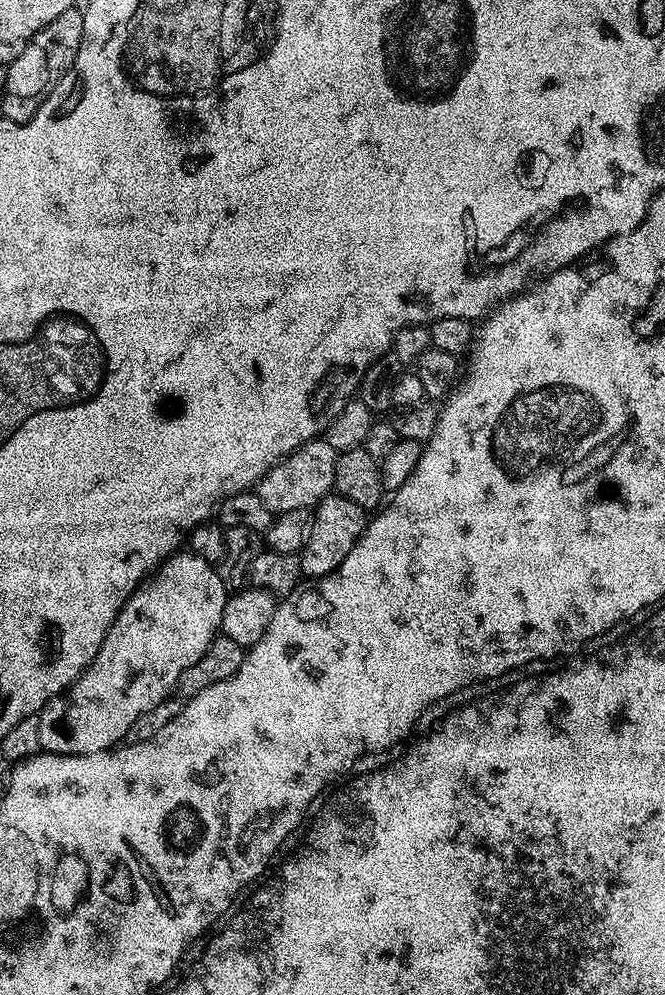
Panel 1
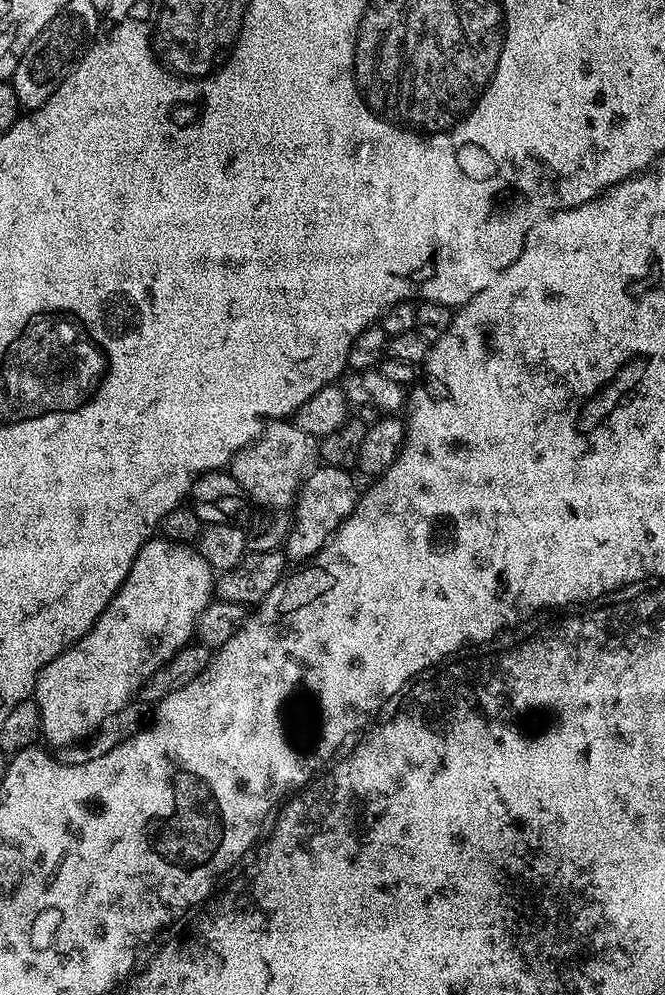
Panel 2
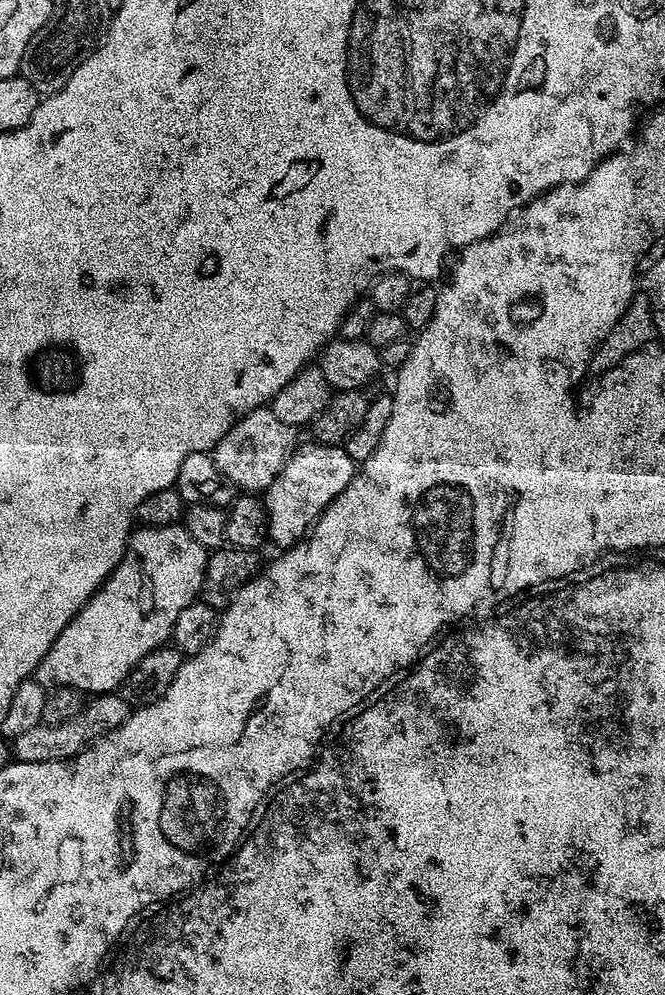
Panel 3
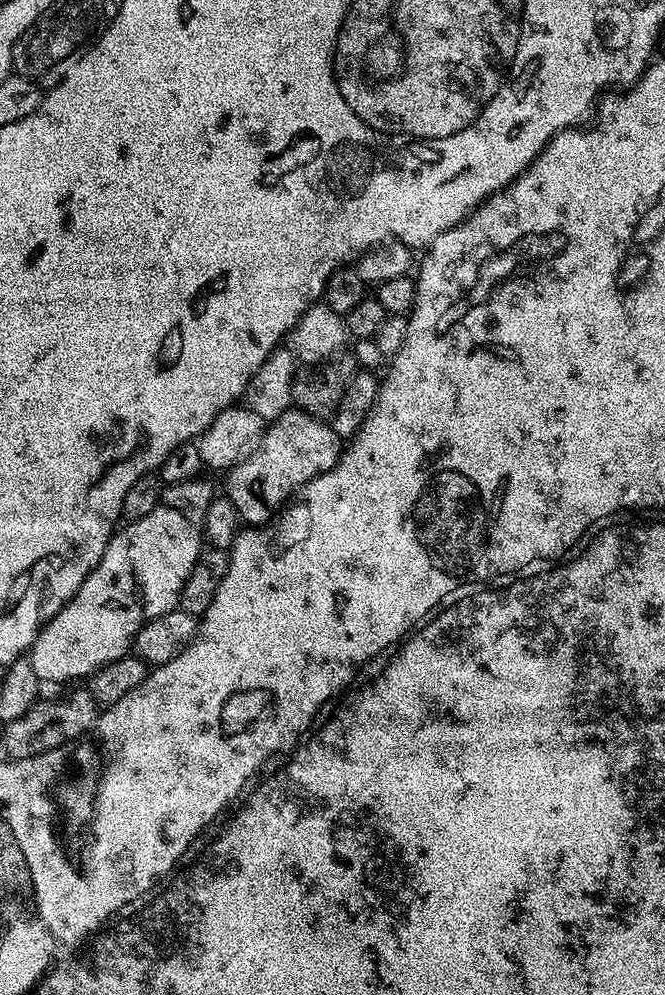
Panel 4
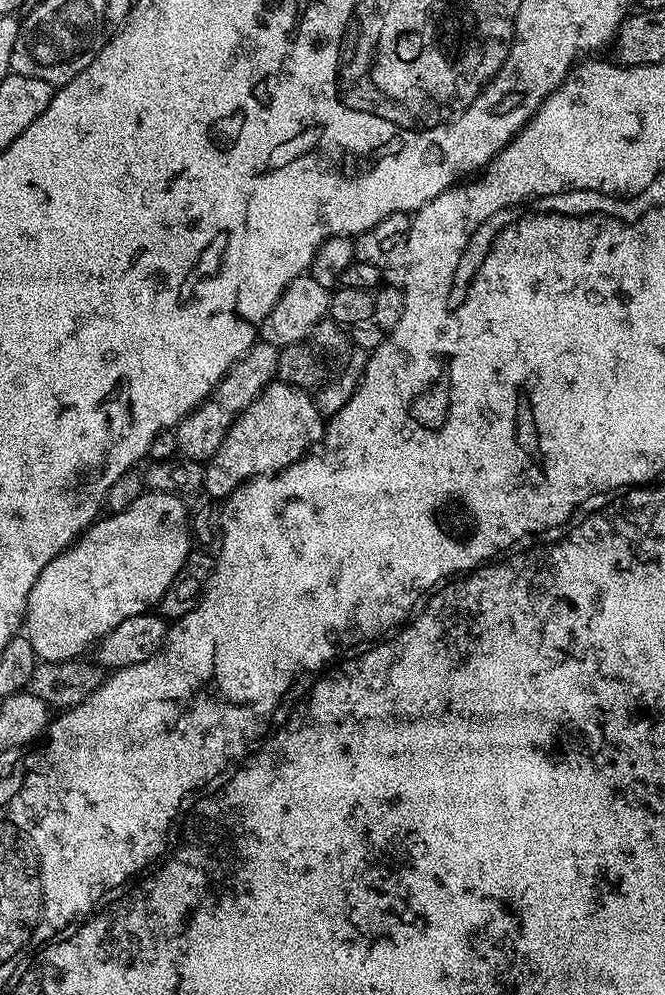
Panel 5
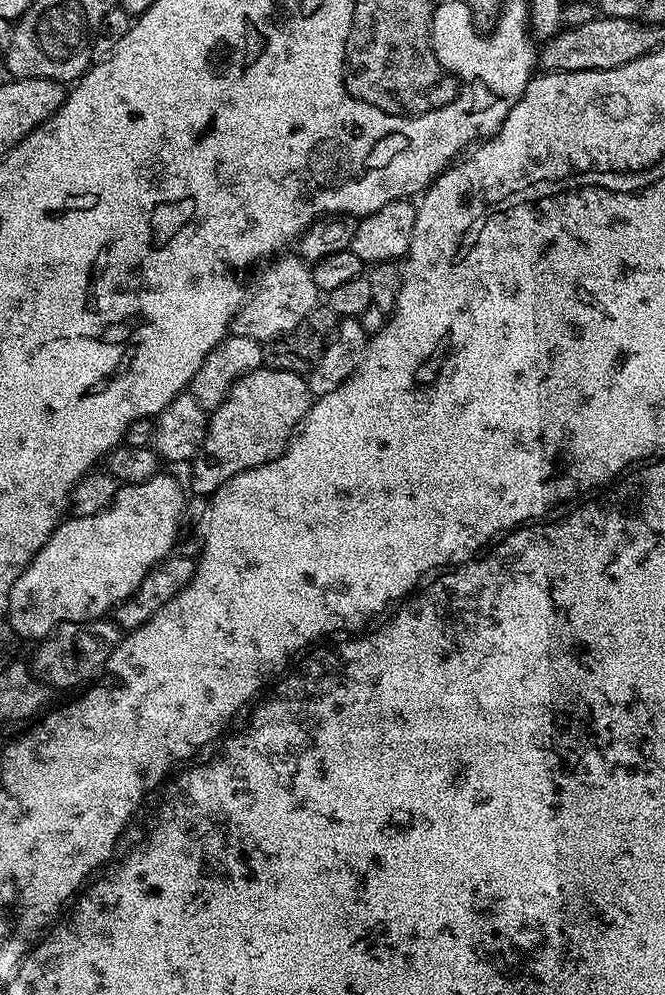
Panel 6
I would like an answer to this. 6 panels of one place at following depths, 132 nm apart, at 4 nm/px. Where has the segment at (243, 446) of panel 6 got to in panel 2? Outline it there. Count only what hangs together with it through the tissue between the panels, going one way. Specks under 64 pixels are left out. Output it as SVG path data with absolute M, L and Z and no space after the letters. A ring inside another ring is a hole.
M318 466L308 476L308 481L300 488L294 505L294 531L288 535L286 556L289 561L311 561L328 545L332 535L340 529L342 521L356 509L358 491L353 473L347 468Z

